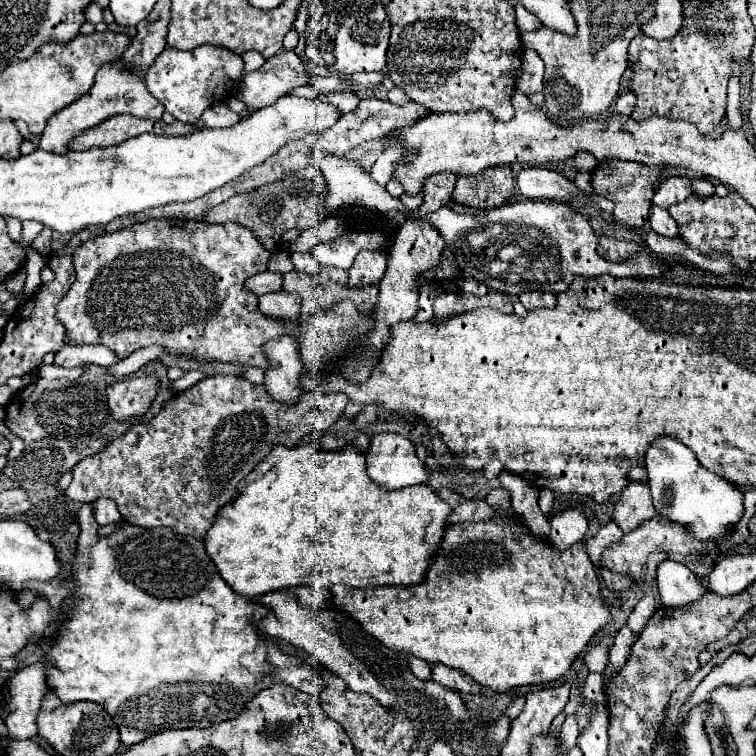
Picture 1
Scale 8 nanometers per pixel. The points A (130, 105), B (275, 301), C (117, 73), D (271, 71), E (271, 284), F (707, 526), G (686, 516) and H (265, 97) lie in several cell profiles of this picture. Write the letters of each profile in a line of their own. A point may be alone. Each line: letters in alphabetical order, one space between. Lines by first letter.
A C
B
D H
E
F G

